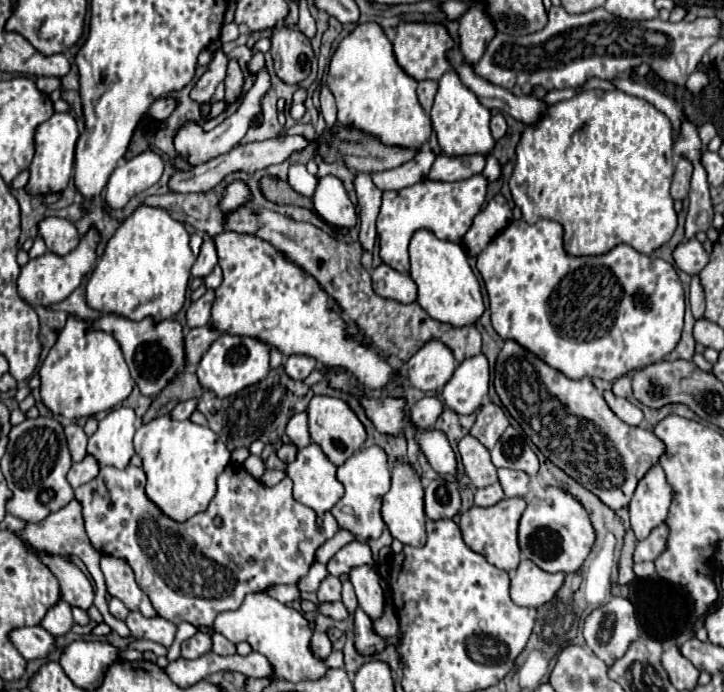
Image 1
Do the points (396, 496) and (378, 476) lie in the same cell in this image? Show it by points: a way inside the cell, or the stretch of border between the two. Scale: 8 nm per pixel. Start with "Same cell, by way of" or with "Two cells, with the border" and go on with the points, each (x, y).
Two cells, with the border (386, 527), (385, 522), (382, 518), (382, 502), (383, 497), (387, 494), (387, 491), (389, 491), (390, 489), (392, 468)

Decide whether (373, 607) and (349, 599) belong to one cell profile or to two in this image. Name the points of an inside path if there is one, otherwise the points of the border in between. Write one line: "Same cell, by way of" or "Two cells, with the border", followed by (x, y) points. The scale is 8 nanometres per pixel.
Two cells, with the border (349, 580), (351, 580), (351, 583), (353, 584), (358, 599), (358, 608)

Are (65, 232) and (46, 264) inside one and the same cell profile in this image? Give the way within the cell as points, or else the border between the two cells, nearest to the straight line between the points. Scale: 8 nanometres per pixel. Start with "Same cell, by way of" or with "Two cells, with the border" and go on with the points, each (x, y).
Two cells, with the border (48, 252), (64, 257), (65, 255), (71, 253), (71, 251), (74, 251), (79, 246), (79, 243), (81, 242), (82, 238)

